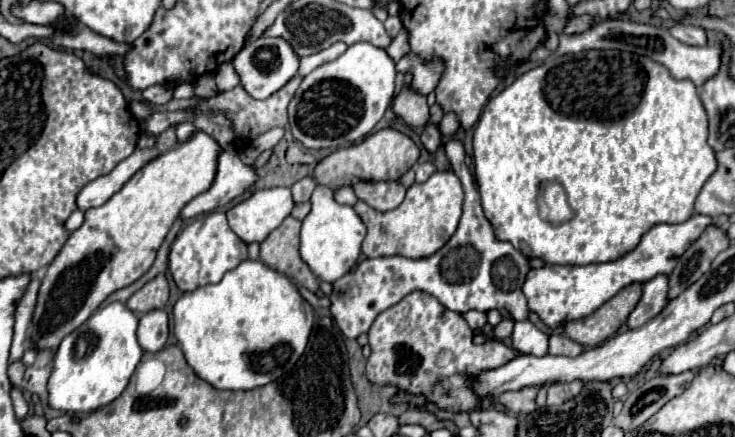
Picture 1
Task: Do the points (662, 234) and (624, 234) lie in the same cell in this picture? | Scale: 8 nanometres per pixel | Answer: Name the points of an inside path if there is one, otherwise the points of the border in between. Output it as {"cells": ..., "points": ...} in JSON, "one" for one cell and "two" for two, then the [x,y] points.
{"cells":"two","points":[[616,261],[618,258],[622,258],[622,256],[634,250],[640,243],[640,240],[654,226],[658,224],[682,224],[686,220]]}

